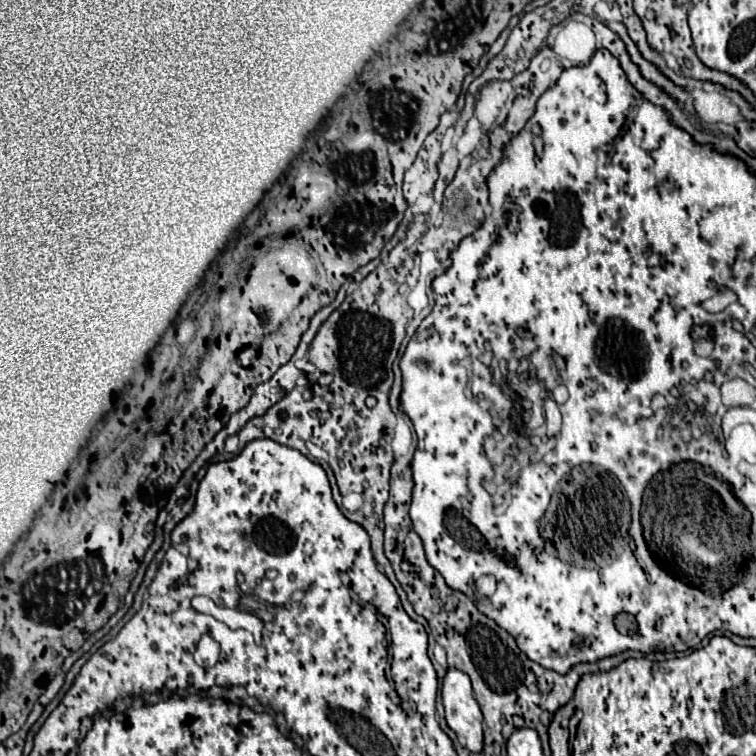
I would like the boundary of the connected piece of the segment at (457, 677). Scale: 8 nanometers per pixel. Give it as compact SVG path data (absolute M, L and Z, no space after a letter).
M447 669L441 685L441 697L445 707L447 725L467 745L469 751L477 753L483 747L483 715L479 703L473 697L471 681L467 673L459 669Z

